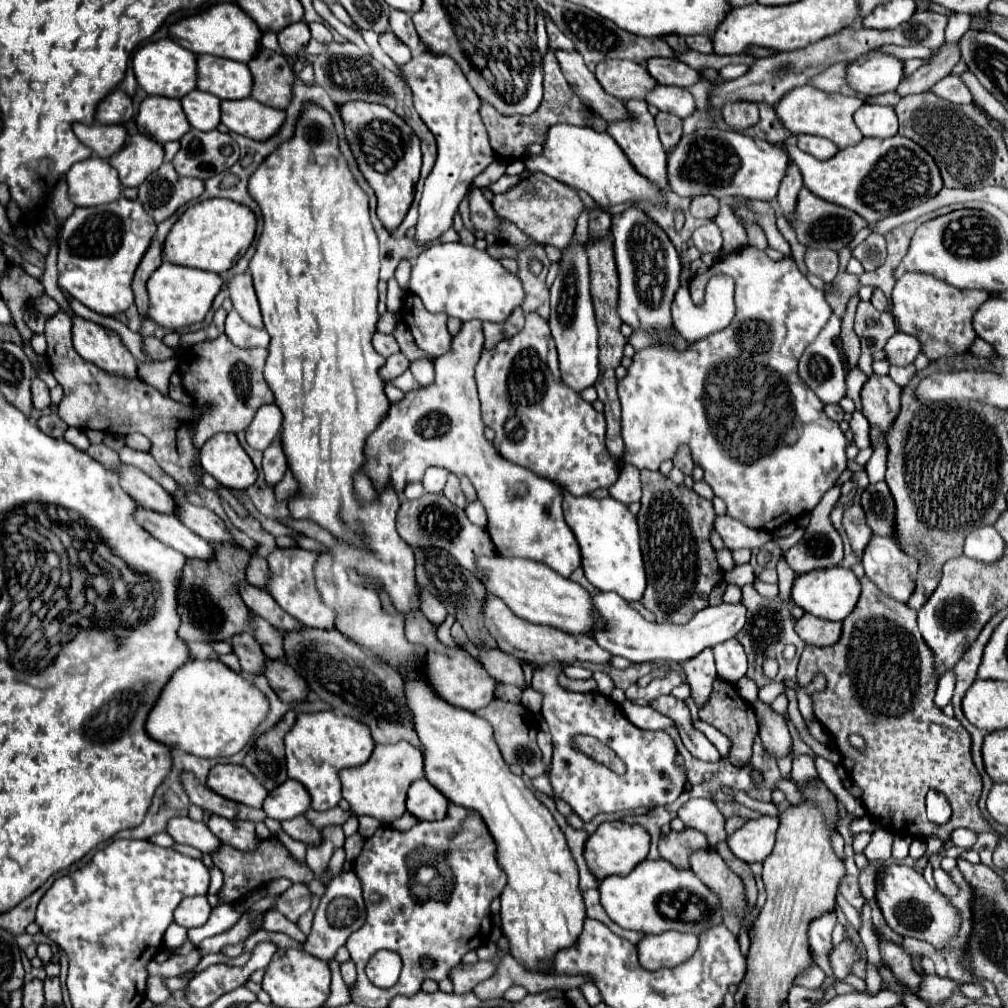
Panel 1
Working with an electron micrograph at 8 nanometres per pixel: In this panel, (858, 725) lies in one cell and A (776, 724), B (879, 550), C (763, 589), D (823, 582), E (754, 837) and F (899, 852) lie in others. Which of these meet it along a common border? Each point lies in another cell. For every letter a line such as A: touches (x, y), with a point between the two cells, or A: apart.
A: apart
B: touches (883, 591)
C: apart
D: touches (855, 603)
E: apart
F: touches (904, 836)

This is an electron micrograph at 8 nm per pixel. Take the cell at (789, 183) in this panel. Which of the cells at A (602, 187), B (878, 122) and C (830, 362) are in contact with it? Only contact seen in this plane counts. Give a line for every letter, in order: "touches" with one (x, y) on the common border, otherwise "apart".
A: apart
B: apart
C: apart

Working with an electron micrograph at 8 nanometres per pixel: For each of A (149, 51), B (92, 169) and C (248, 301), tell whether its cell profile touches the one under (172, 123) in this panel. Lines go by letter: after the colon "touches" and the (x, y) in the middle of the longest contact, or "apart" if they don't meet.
A: touches (165, 96)
B: apart
C: apart

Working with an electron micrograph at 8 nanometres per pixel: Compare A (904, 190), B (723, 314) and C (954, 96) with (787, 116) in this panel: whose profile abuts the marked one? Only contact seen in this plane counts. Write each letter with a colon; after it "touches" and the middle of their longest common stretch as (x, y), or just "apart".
A: touches (851, 145)
B: apart
C: apart

